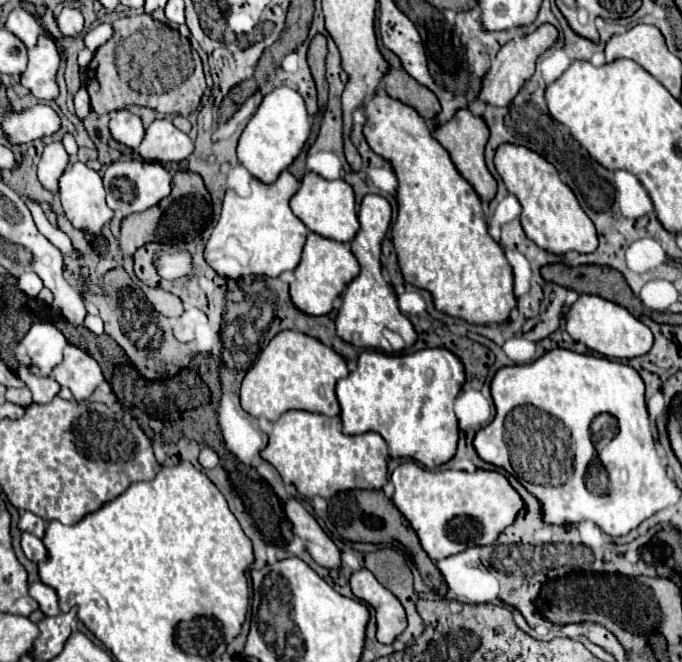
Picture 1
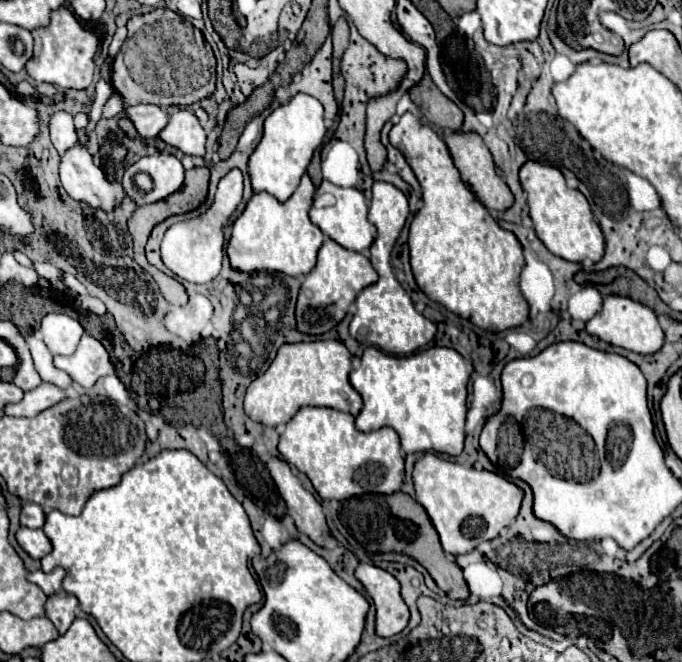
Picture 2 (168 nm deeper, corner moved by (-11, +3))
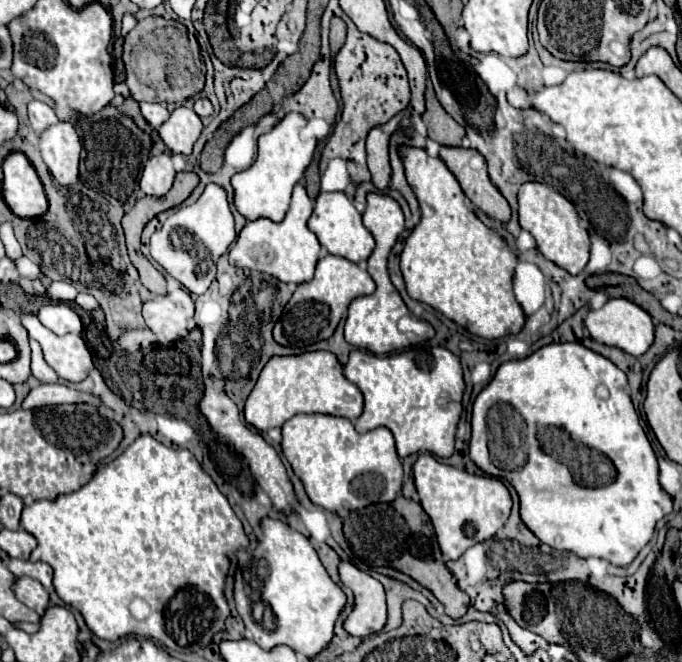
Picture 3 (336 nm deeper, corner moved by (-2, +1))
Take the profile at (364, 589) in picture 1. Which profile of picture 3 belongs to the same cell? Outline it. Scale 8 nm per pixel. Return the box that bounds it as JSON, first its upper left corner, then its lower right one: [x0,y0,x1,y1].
[339,562,387,636]

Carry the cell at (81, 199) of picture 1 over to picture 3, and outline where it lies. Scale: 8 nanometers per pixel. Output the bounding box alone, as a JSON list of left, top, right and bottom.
[39,122,81,186]

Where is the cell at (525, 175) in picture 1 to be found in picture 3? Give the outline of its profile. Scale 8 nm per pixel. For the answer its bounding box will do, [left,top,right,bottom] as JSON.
[519,182,589,274]

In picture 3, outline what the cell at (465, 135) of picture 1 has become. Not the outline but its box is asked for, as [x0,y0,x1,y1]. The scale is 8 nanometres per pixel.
[441,146,511,222]

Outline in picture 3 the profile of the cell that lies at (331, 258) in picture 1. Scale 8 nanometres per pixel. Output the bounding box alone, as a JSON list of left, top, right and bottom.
[273,254,375,348]

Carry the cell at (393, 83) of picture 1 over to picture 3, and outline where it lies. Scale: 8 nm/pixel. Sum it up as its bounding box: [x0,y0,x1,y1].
[423,84,465,146]

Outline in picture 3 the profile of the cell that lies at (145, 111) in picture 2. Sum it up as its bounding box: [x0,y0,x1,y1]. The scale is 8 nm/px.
[141,102,169,128]

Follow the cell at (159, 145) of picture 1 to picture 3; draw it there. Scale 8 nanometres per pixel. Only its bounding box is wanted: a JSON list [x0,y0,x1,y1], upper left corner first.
[159,106,203,154]

